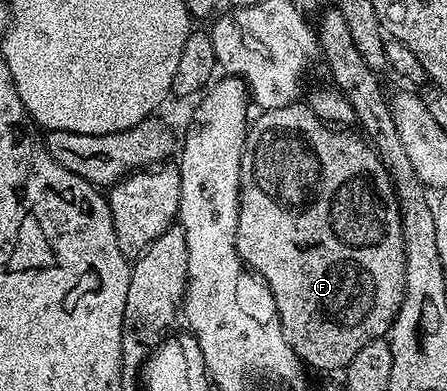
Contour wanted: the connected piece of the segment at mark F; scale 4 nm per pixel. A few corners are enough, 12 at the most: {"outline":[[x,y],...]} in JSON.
{"outline":[[257,123],[237,251],[306,368],[388,336],[401,206],[360,134]]}

